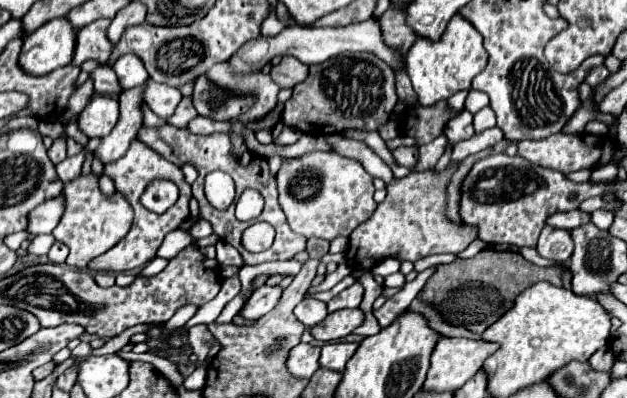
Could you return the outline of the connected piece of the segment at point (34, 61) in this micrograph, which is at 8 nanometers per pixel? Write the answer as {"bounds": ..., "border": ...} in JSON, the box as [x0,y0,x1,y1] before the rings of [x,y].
{"bounds":[19,17,75,75],"border":[[[63,17],[53,19],[23,39],[19,67],[29,75],[47,75],[69,65],[75,49],[75,31]]]}

